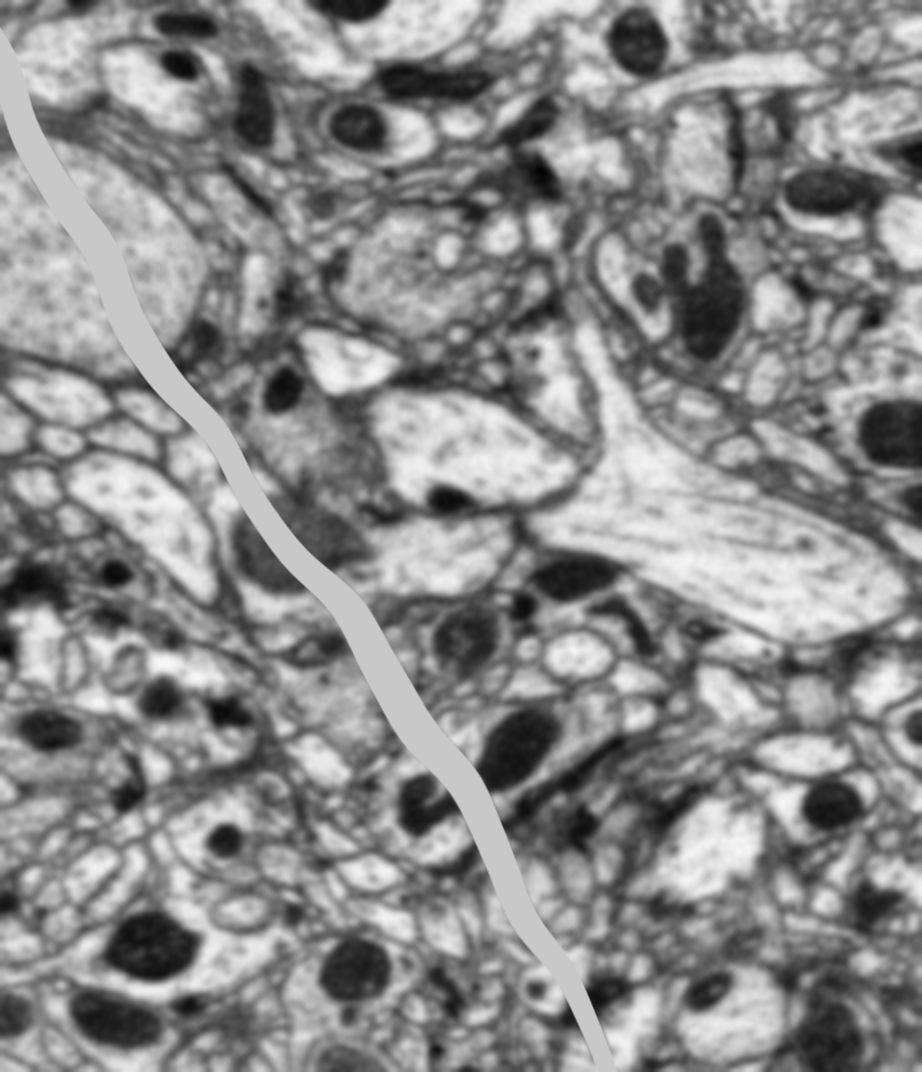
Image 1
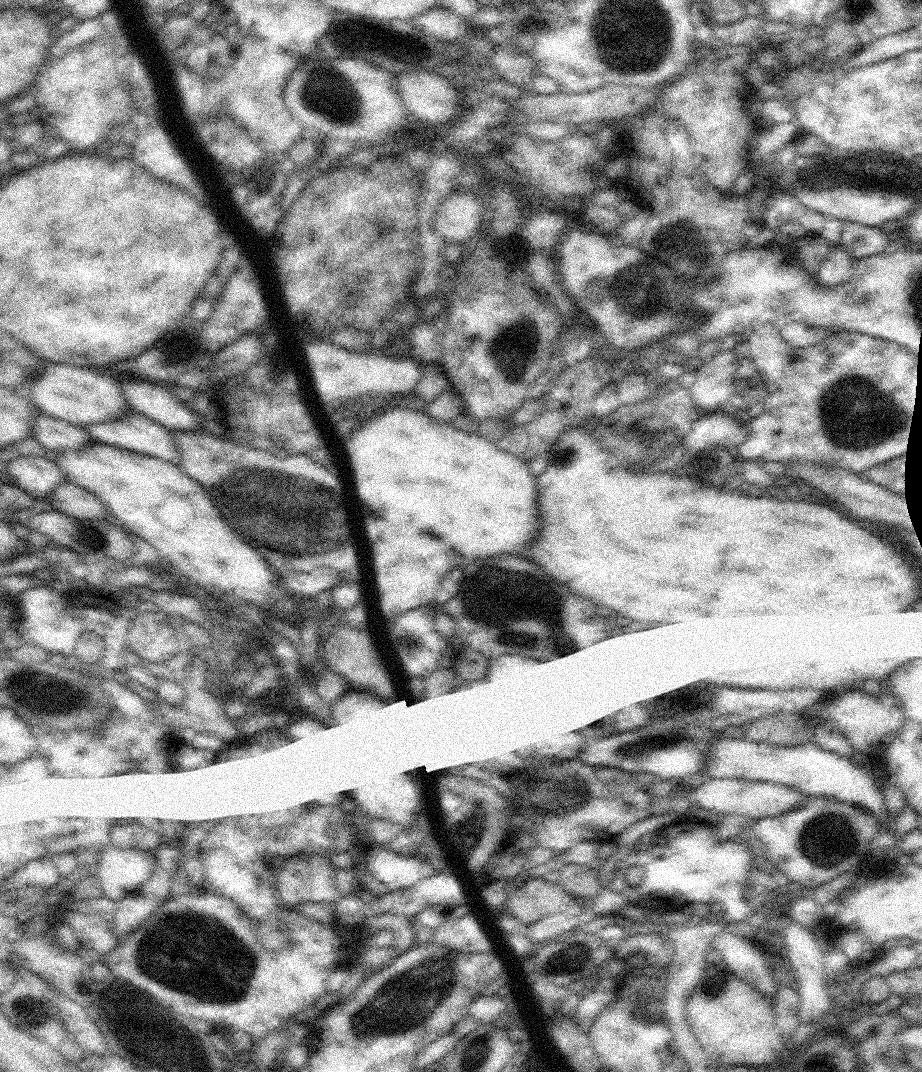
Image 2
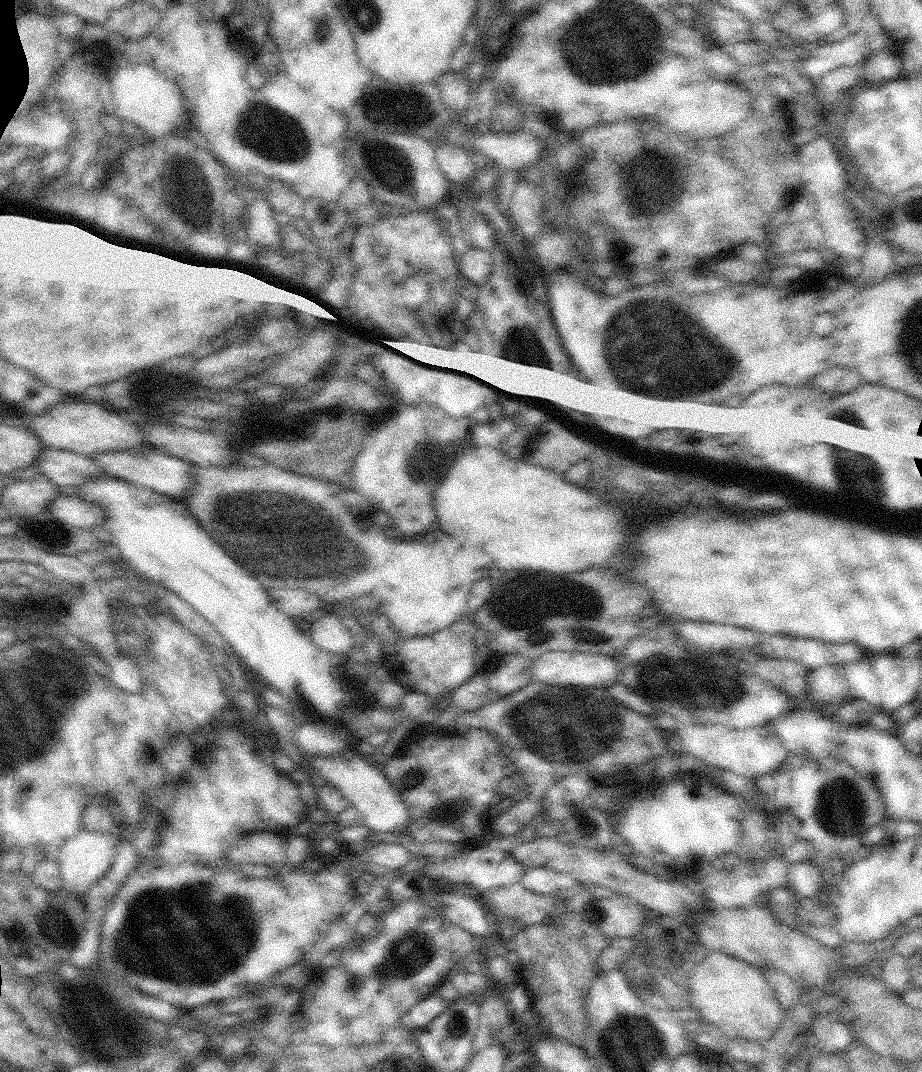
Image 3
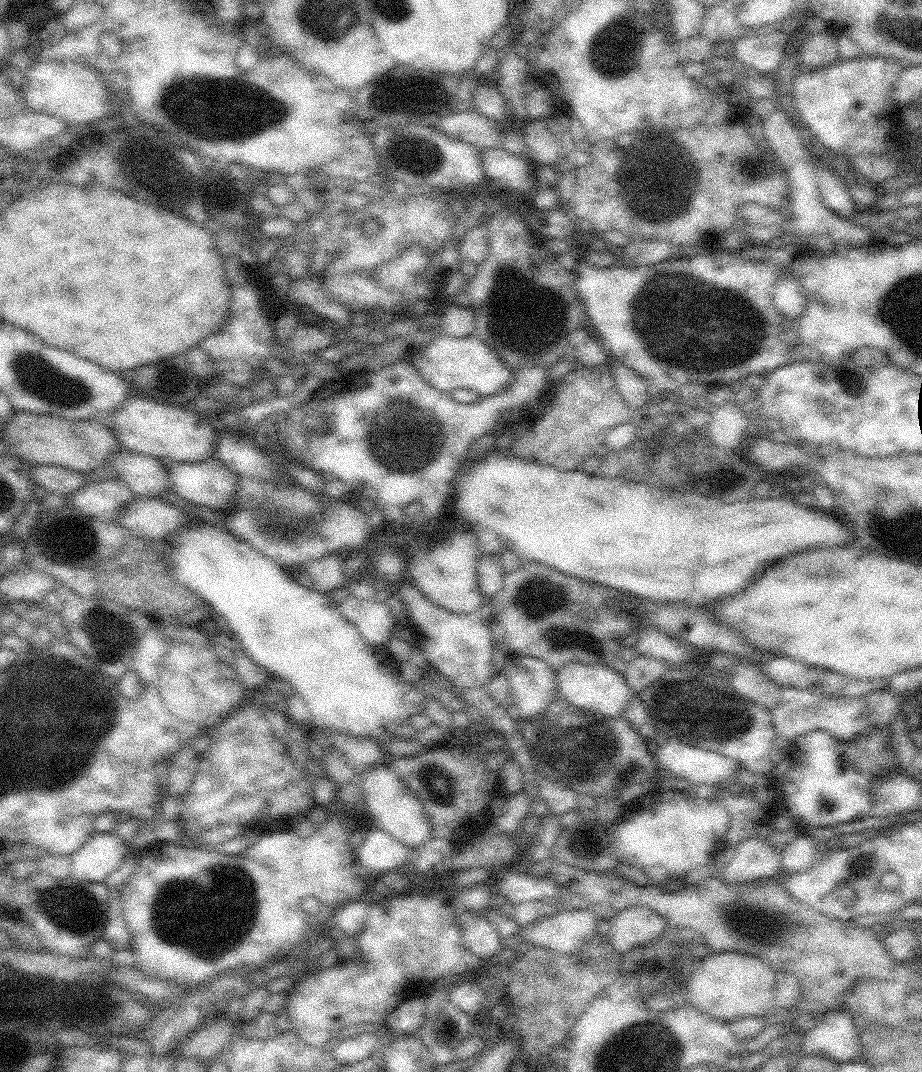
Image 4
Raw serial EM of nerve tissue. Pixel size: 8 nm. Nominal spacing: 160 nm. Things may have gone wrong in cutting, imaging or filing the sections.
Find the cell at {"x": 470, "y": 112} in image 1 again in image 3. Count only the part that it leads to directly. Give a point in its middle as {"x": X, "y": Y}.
{"x": 459, "y": 167}

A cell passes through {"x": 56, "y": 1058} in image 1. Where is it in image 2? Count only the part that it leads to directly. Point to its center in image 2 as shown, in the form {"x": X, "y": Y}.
{"x": 87, "y": 1035}

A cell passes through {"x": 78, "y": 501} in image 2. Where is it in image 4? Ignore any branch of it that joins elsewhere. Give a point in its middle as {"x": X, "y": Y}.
{"x": 153, "y": 518}

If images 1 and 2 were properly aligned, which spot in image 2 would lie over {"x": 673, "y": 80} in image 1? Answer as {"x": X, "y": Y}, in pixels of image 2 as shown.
{"x": 676, "y": 76}

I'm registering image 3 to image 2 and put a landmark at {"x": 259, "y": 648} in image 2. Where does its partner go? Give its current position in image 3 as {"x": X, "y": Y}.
{"x": 227, "y": 669}

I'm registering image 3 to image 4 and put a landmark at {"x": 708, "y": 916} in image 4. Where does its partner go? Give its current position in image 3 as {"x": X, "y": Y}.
{"x": 705, "y": 913}

